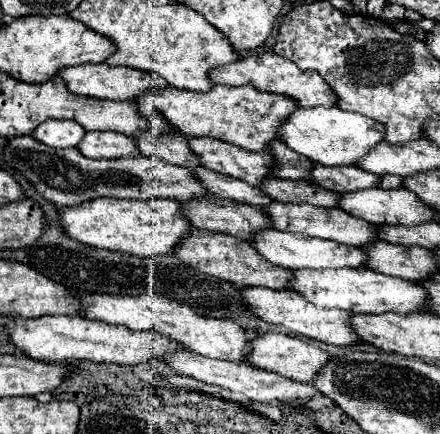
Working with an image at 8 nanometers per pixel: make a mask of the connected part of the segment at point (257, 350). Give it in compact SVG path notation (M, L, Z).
M265 332L265 334L251 340L251 352L247 354L245 360L255 368L281 374L281 376L285 376L289 380L311 382L315 372L319 372L319 368L325 364L327 352L315 348L313 344L309 344L309 342L305 342L305 340L297 338L297 336L279 334L279 332Z

